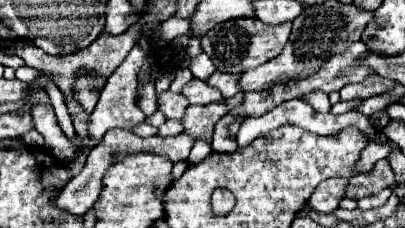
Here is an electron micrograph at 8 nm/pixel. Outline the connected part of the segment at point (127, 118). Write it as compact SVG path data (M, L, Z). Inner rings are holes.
M137 45L132 48L124 61L117 67L111 77L108 78L105 87L100 93L99 103L95 107L95 111L91 113L89 117L89 129L87 129L87 135L89 139L97 145L103 135L113 129L113 127L119 127L119 129L133 129L137 127L139 123L145 121L145 115L141 113L141 109L135 105L136 92L137 92L137 75L145 63L146 54L142 52Z

